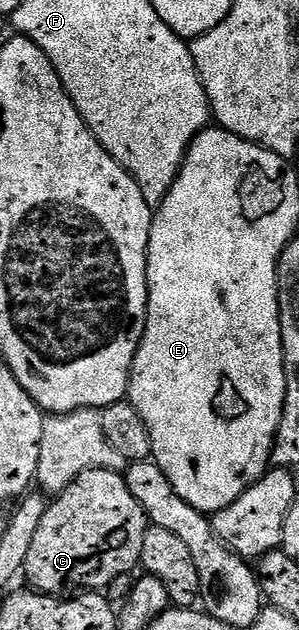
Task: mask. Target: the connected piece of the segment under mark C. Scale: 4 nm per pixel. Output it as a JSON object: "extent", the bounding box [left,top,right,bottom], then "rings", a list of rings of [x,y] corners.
{"extent":[24,470,148,597],"rings":[[[88,470],[84,474],[80,474],[80,478],[76,478],[76,482],[72,482],[72,486],[68,486],[62,493],[55,495],[47,506],[47,512],[40,521],[40,526],[33,535],[32,546],[29,547],[28,556],[24,569],[24,576],[28,581],[31,589],[44,592],[48,596],[61,597],[65,588],[74,588],[79,584],[82,590],[106,590],[114,578],[120,575],[128,575],[135,571],[134,567],[143,563],[144,557],[144,534],[148,527],[148,517],[143,510],[140,502],[132,496],[132,490],[126,485],[126,478],[122,472],[113,472],[112,470]]]}

